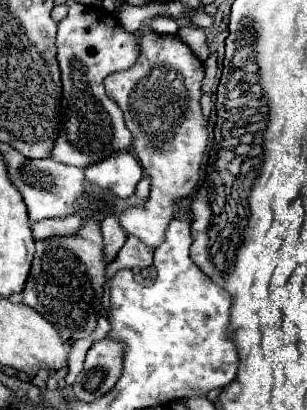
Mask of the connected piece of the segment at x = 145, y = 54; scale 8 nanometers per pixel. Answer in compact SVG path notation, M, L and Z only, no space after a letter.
M149 32L141 36L139 60L123 72L105 78L105 90L119 104L125 124L133 134L133 154L151 178L151 196L145 204L127 208L119 222L127 234L137 236L149 248L165 240L167 224L175 218L175 204L187 198L199 184L205 148L209 144L209 124L201 112L203 62L175 34Z

